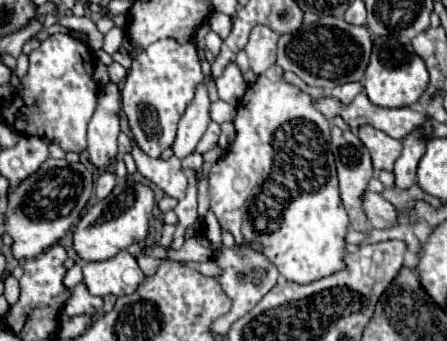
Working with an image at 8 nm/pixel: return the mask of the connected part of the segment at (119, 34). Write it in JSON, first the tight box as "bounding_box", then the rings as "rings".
{"bounding_box":[103,27,125,55],"rings":[[[113,27],[104,36],[104,48],[103,50],[109,55],[113,55],[121,46],[121,42],[124,38],[125,32],[123,29]]]}

